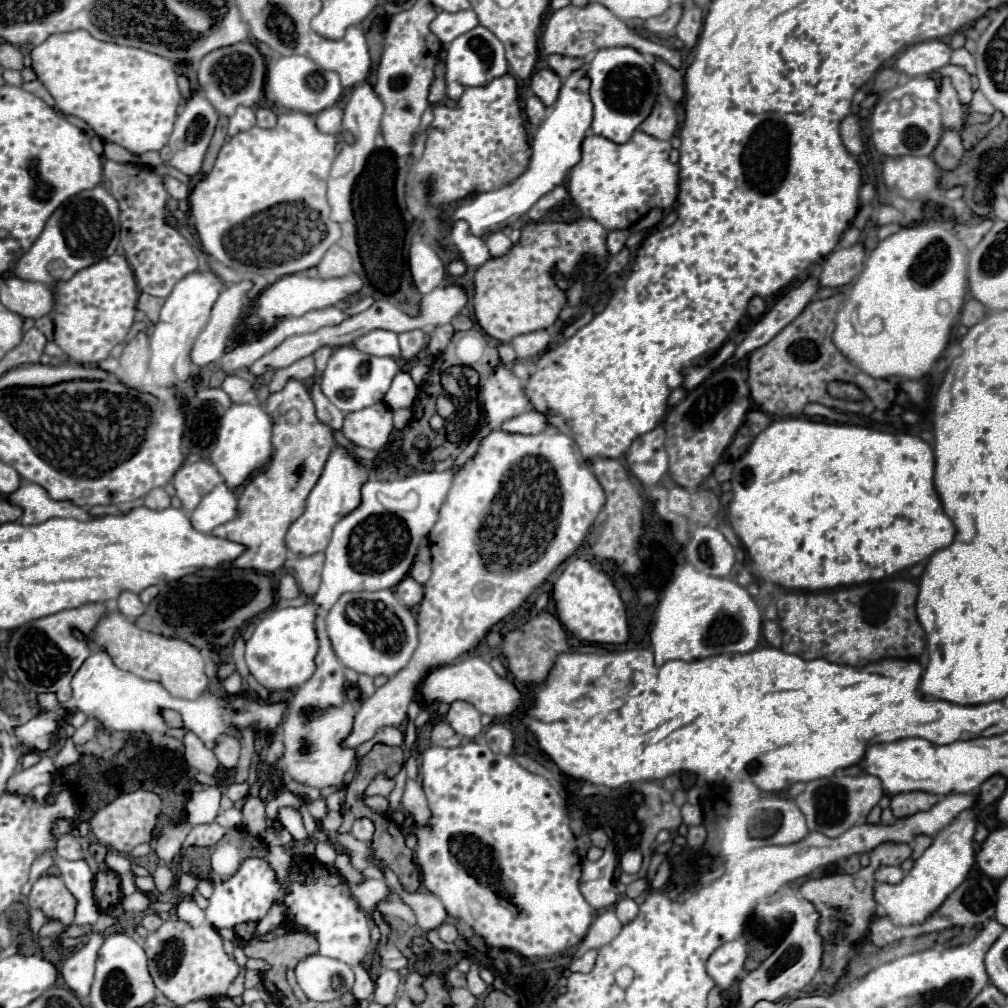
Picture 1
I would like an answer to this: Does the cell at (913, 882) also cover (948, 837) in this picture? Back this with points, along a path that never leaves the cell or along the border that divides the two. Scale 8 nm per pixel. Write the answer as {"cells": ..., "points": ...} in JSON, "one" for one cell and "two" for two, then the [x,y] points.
{"cells":"one","points":[[914,883],[919,876]]}

